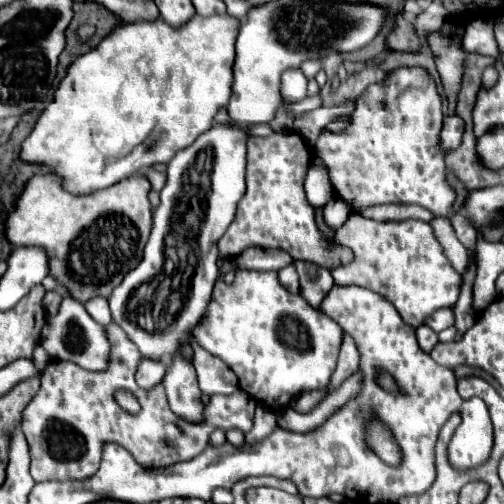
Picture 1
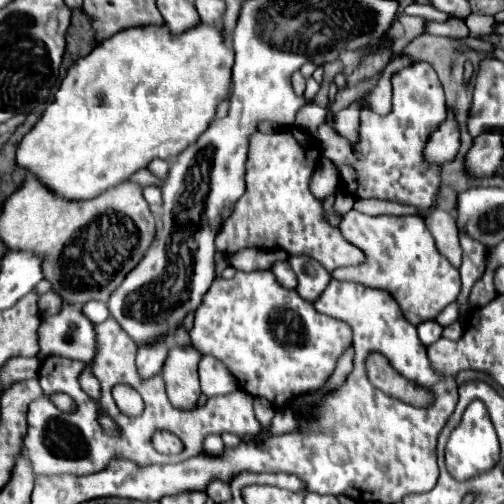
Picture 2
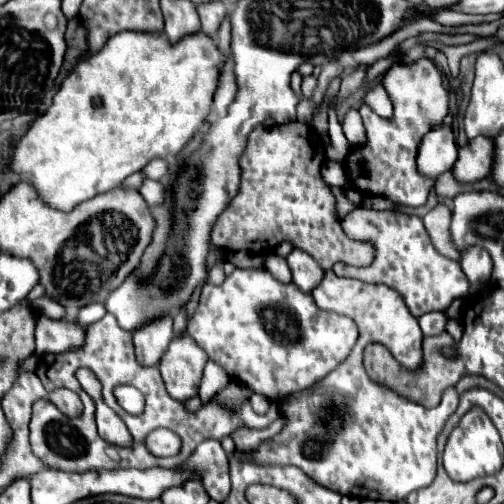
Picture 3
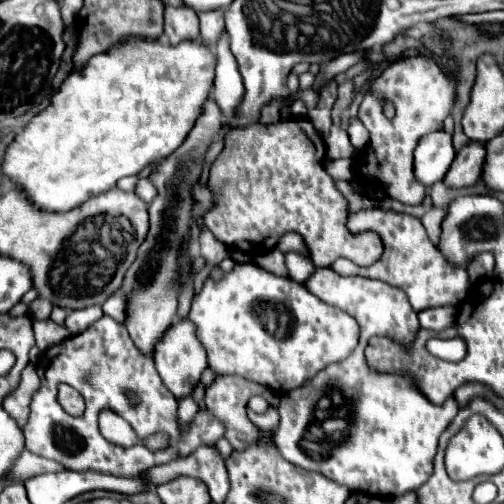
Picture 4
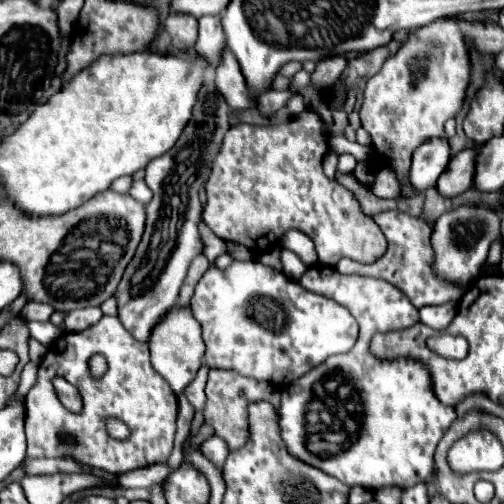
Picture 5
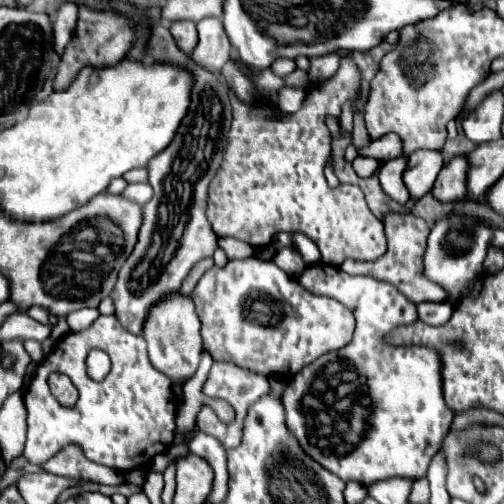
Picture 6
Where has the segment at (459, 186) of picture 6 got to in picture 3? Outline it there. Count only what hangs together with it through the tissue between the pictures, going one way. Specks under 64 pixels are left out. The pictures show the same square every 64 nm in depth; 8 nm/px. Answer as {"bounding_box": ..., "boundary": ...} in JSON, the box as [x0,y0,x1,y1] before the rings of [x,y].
{"bounding_box":[452,136,494,184],"boundary":[[[478,136],[470,140],[464,148],[458,150],[458,160],[452,168],[454,180],[462,184],[472,184],[486,178],[490,174],[492,156],[494,156],[494,146],[490,138]]]}

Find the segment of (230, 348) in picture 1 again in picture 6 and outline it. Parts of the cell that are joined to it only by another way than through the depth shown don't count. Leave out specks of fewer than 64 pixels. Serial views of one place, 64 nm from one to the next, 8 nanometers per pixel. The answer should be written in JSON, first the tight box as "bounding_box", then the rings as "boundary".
{"bounding_box":[192,256,354,378],"boundary":[[[256,256],[228,260],[224,268],[212,266],[196,284],[192,300],[196,304],[196,314],[202,322],[204,348],[212,354],[212,358],[230,360],[266,376],[274,372],[290,378],[300,372],[300,368],[314,362],[318,356],[346,346],[354,332],[354,316],[348,308],[344,308],[332,298],[316,296],[300,288],[300,282],[296,278],[290,278],[274,262],[260,260]]]}

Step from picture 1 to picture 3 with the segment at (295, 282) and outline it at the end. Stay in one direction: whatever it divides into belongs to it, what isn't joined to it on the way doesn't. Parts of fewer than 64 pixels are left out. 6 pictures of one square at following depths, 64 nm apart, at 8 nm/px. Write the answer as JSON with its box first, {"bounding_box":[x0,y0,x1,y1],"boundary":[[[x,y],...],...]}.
{"bounding_box":[264,254,292,282],"boundary":[[[270,254],[266,260],[264,260],[264,268],[268,272],[272,272],[272,276],[280,282],[290,282],[292,276],[290,276],[290,268],[286,264],[286,258],[278,256],[278,254]]]}

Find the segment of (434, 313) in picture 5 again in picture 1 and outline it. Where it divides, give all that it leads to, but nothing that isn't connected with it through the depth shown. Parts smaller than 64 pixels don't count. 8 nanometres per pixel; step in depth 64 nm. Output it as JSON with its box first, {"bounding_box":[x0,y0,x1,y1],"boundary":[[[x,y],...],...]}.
{"bounding_box":[416,326,438,352],"boundary":[[[420,326],[420,328],[416,328],[416,336],[418,336],[418,344],[420,344],[420,348],[426,350],[426,352],[430,352],[430,350],[434,348],[434,344],[438,342],[438,334],[432,332],[432,328],[424,328],[424,326]]]}

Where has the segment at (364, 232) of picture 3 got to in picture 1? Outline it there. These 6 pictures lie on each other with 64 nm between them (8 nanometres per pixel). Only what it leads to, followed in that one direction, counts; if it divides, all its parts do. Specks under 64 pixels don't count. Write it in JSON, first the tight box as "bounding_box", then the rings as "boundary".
{"bounding_box":[332,212,462,328],"boundary":[[[352,212],[336,230],[334,240],[352,248],[356,256],[352,264],[332,270],[334,284],[356,284],[382,294],[396,306],[406,324],[418,328],[432,312],[456,304],[462,276],[442,254],[442,246],[436,242],[428,222],[404,220],[400,224],[380,224]]]}

